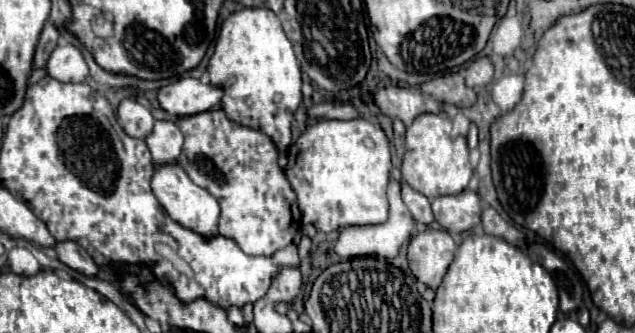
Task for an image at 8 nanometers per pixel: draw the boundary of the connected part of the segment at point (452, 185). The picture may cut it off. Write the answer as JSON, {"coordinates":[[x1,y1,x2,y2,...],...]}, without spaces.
{"coordinates":[[420,114,406,130,406,154,402,160,404,180,428,200,444,194,460,194,468,186,472,168,464,136,452,136,452,122,442,114]]}

